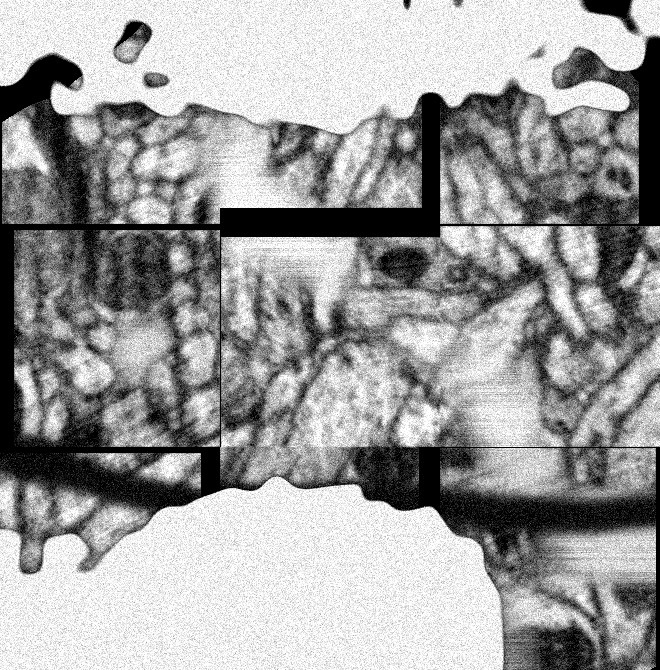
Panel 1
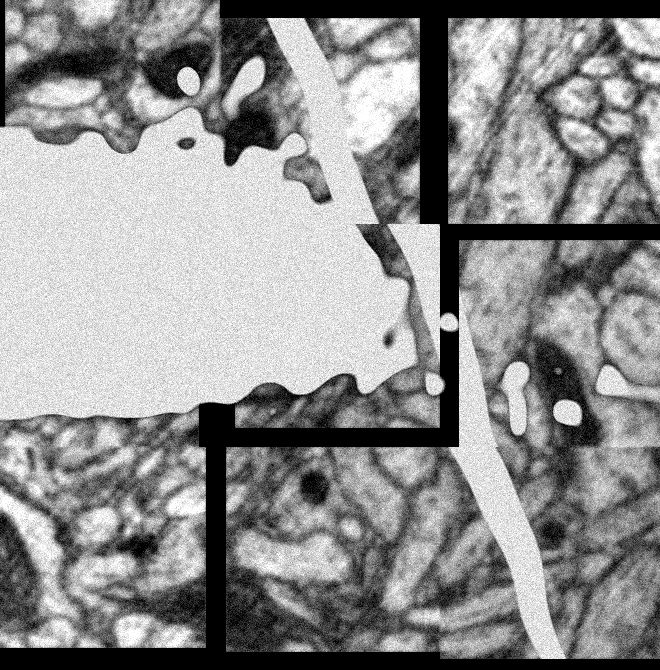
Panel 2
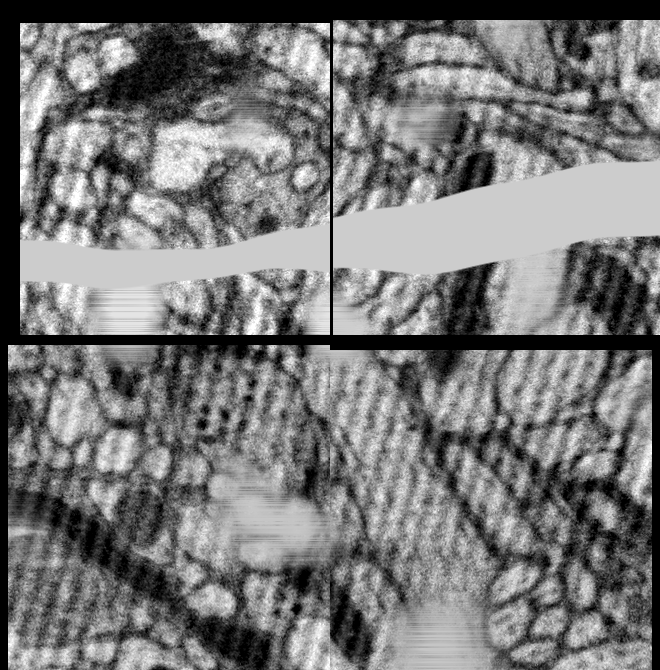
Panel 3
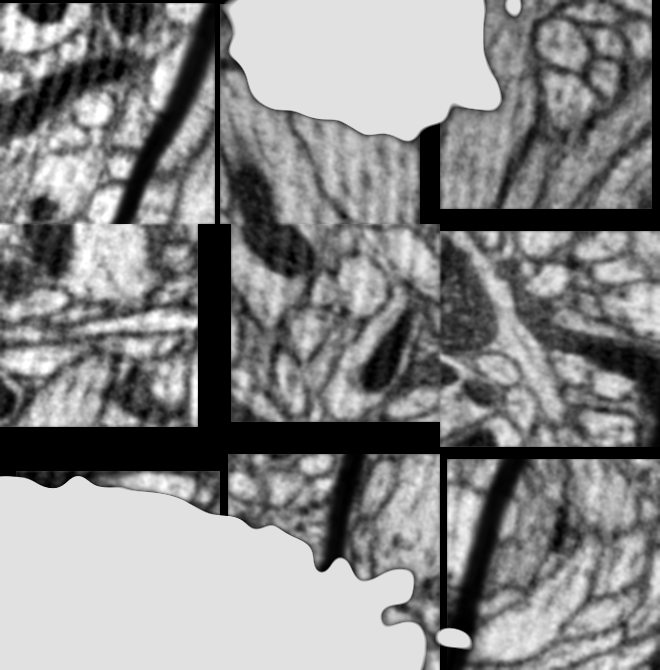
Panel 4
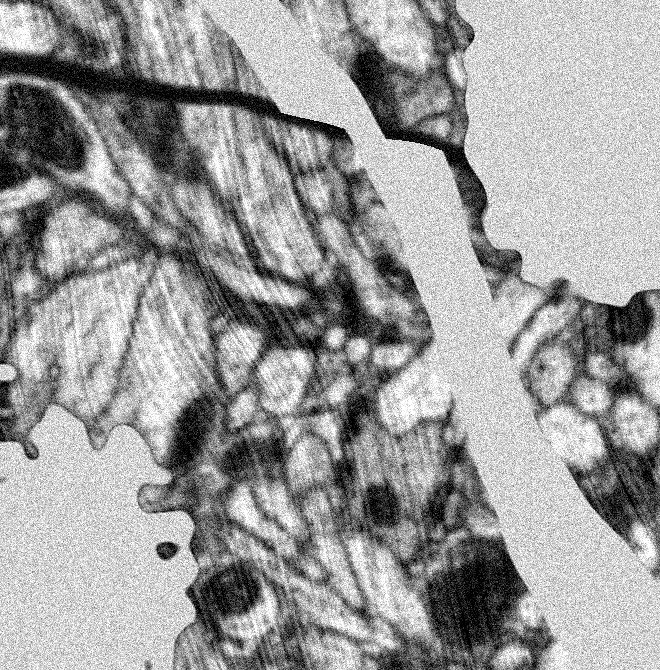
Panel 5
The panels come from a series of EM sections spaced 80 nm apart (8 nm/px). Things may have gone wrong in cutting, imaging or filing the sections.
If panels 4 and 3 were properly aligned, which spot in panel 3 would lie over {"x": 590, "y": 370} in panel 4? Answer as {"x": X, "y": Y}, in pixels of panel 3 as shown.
{"x": 101, "y": 68}

